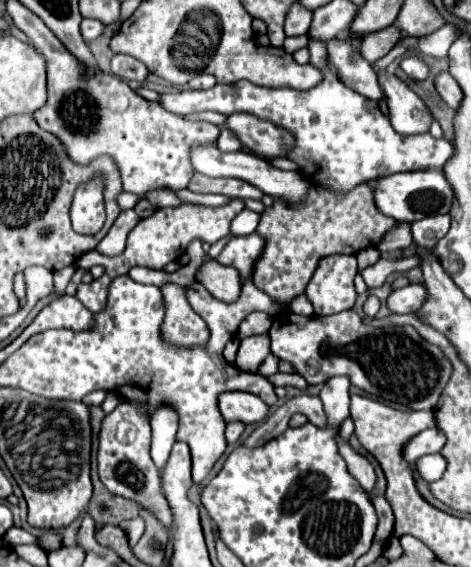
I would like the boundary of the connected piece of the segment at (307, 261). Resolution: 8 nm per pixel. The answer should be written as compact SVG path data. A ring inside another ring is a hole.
M310 184L308 204L304 204L304 208L288 208L284 200L274 200L274 204L262 212L262 220L256 230L266 240L266 246L260 260L254 266L254 274L252 274L254 284L260 290L264 290L268 296L272 296L276 302L280 302L284 308L288 308L290 300L300 296L306 290L306 284L312 278L312 272L316 270L318 260L336 252L352 254L368 246L376 246L386 234L386 230L392 230L396 226L396 220L392 220L390 216L384 216L376 208L372 192L374 192L372 184L358 184L356 188L352 188L352 192L328 192L326 188L316 188Z

